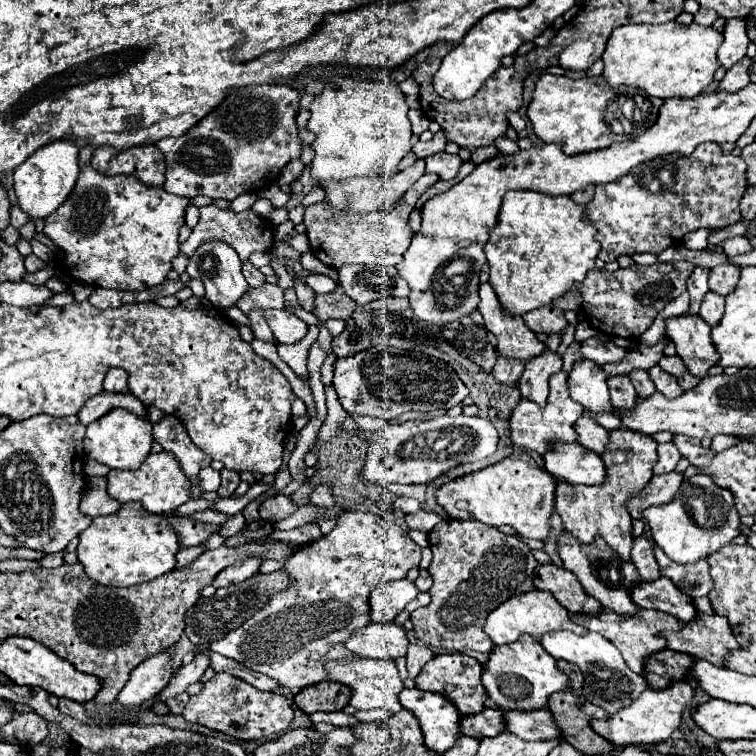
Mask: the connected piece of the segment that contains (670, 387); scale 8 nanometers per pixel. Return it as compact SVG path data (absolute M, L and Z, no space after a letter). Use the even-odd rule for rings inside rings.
M658 366L650 368L648 372L650 372L650 376L652 376L652 380L654 380L656 388L658 388L658 392L662 392L664 396L668 396L668 398L676 398L676 396L684 394L684 390L678 386L678 382L676 382L676 378L674 378L672 374L660 370Z

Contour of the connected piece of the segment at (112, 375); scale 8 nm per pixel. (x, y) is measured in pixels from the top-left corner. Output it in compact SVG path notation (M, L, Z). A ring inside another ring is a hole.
M112 368L108 374L106 374L106 380L104 380L104 390L106 392L128 392L128 372L120 370L120 368Z

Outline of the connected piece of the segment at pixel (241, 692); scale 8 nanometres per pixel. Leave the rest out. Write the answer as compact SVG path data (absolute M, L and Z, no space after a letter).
M220 672L204 684L204 690L198 696L190 696L190 702L182 710L182 716L186 722L206 726L236 740L260 740L286 732L294 718L294 712L284 696L276 692L262 692L232 674Z

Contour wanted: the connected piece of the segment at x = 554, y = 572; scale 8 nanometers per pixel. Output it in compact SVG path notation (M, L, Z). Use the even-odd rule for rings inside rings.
M554 564L536 566L534 586L538 590L552 592L552 596L572 614L590 614L590 612L596 614L602 608L598 600L594 600L582 590L578 578L572 572Z

